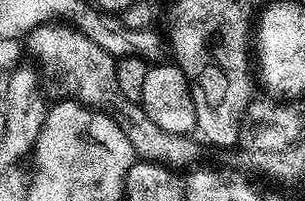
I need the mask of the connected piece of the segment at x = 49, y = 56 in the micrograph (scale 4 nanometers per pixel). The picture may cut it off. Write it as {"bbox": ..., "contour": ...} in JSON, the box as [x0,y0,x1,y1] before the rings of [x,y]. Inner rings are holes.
{"bbox":[26,24,200,168],"contour":[[[48,24],[32,30],[26,35],[26,42],[28,52],[39,61],[37,74],[48,95],[56,94],[56,99],[74,100],[111,115],[121,132],[129,136],[129,144],[133,144],[136,155],[142,161],[153,162],[164,168],[191,168],[196,165],[194,162],[199,158],[200,143],[194,137],[170,134],[157,128],[157,124],[153,124],[153,120],[145,116],[142,106],[130,102],[121,88],[117,88],[115,59],[109,52],[105,52],[105,48],[97,48],[97,44],[89,40],[89,36],[70,24]]]}

